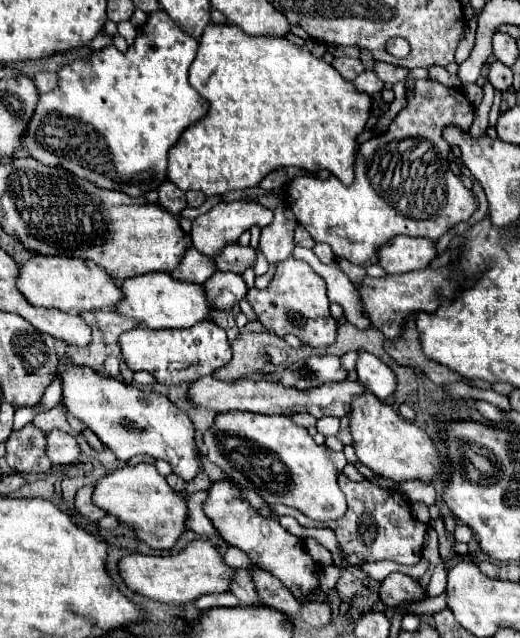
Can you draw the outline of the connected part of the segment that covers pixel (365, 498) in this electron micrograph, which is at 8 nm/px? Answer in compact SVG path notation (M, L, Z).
M339 474L339 486L345 496L349 496L349 508L339 520L325 520L317 522L301 514L299 510L291 510L289 506L273 506L277 516L293 516L301 526L317 526L317 528L331 528L335 530L341 548L349 556L351 564L359 562L377 562L377 560L393 560L399 564L415 566L421 560L421 546L425 540L427 524L419 522L409 508L409 500L395 492L379 488L377 484L363 480L353 482L345 474Z

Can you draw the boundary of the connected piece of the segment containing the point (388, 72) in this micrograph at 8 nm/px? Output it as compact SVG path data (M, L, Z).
M375 62L375 72L377 76L385 82L385 84L397 84L397 82L405 82L409 76L409 70L403 66L393 66L393 64L385 64L385 62Z

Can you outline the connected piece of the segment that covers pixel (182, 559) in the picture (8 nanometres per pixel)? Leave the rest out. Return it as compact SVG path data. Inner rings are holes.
M195 540L183 552L171 556L145 556L131 554L119 562L119 572L125 584L151 600L159 600L165 604L187 604L197 598L213 592L229 592L231 580L235 576L235 568L225 564L223 554L209 540Z

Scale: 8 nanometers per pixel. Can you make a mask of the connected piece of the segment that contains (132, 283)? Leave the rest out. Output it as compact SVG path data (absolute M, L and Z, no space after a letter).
M149 272L145 276L133 276L127 278L121 284L121 290L125 292L125 298L115 306L117 312L131 316L145 324L147 328L189 328L197 322L209 320L211 312L215 310L207 296L203 284L193 284L185 280L177 280L169 276L167 272Z

